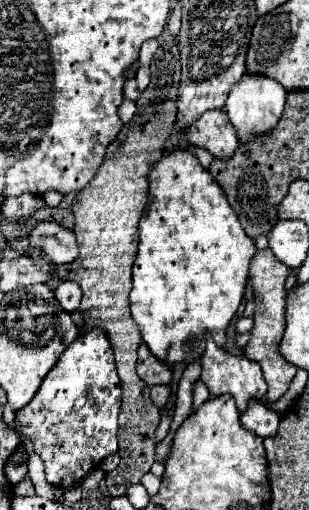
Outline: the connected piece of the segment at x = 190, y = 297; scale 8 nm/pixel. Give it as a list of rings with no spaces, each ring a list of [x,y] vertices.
[[[181,148],[165,150],[159,162],[149,170],[149,202],[139,220],[139,250],[133,264],[133,290],[129,294],[131,316],[137,322],[143,342],[163,362],[193,362],[199,360],[205,348],[203,332],[209,332],[215,343],[226,348],[226,330],[235,316],[247,282],[249,260],[257,248],[231,212],[223,188],[199,160]]]

